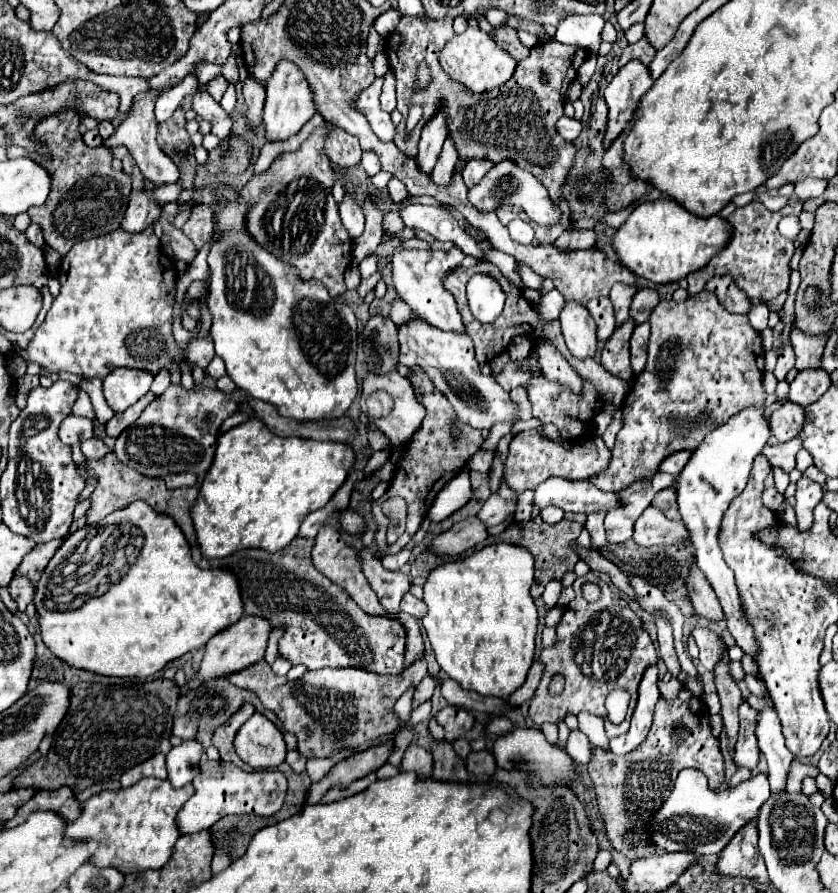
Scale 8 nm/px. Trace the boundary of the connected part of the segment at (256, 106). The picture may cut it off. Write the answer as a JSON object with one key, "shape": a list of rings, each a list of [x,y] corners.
{"shape":[[[253,76],[247,78],[247,82],[243,84],[243,96],[245,96],[245,104],[247,104],[247,128],[249,130],[257,130],[261,126],[261,114],[263,114],[263,104],[265,104],[265,86],[261,82],[257,82]]]}

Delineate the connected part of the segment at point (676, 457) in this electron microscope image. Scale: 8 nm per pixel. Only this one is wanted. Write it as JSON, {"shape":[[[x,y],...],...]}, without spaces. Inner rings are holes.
{"shape":[[[679,450],[679,452],[673,452],[669,454],[661,464],[659,464],[659,470],[661,472],[667,472],[667,474],[673,474],[677,476],[681,472],[681,466],[685,466],[685,462],[689,460],[691,452],[689,450]]]}

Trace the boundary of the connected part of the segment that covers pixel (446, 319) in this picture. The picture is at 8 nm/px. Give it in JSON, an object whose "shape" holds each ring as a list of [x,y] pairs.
{"shape":[[[397,248],[391,264],[393,264],[393,282],[399,292],[399,296],[411,306],[415,314],[419,314],[427,324],[443,330],[443,332],[455,332],[465,334],[465,324],[461,320],[461,314],[457,310],[457,304],[453,296],[443,288],[443,276],[447,270],[461,264],[465,254],[459,248],[451,248],[449,252],[431,252],[431,250],[405,250]]]}

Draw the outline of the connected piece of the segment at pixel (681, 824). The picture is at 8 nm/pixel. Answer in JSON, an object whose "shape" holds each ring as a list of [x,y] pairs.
{"shape":[[[681,770],[671,794],[649,820],[649,840],[663,852],[691,852],[701,856],[719,854],[737,830],[757,818],[759,808],[769,794],[771,790],[765,774],[757,774],[729,790],[715,792],[707,786],[707,778],[699,770]]]}

